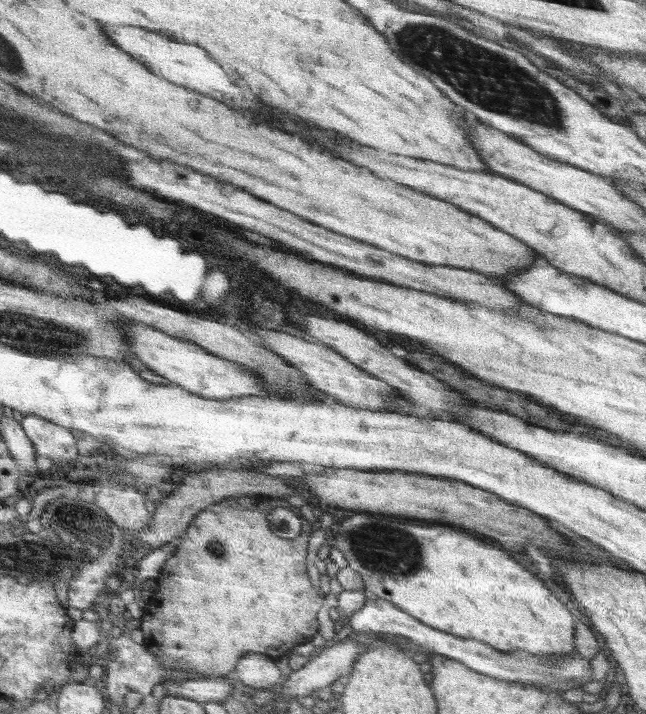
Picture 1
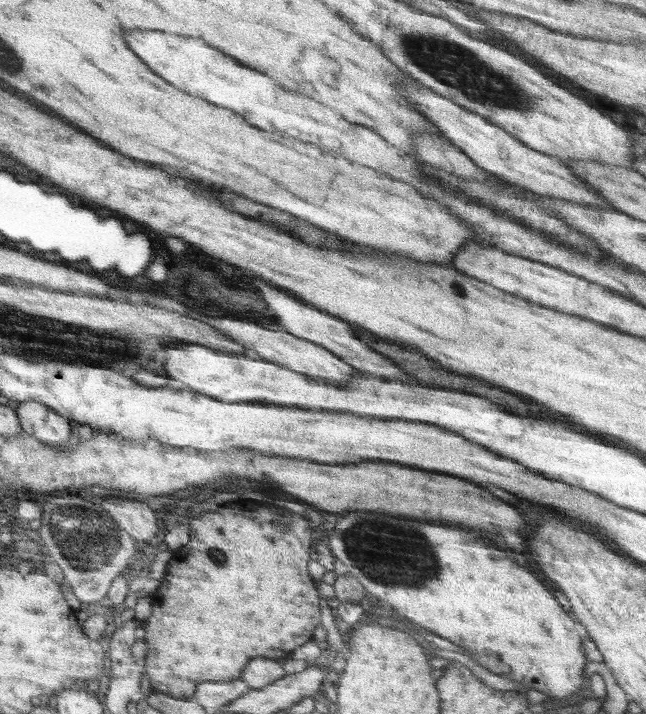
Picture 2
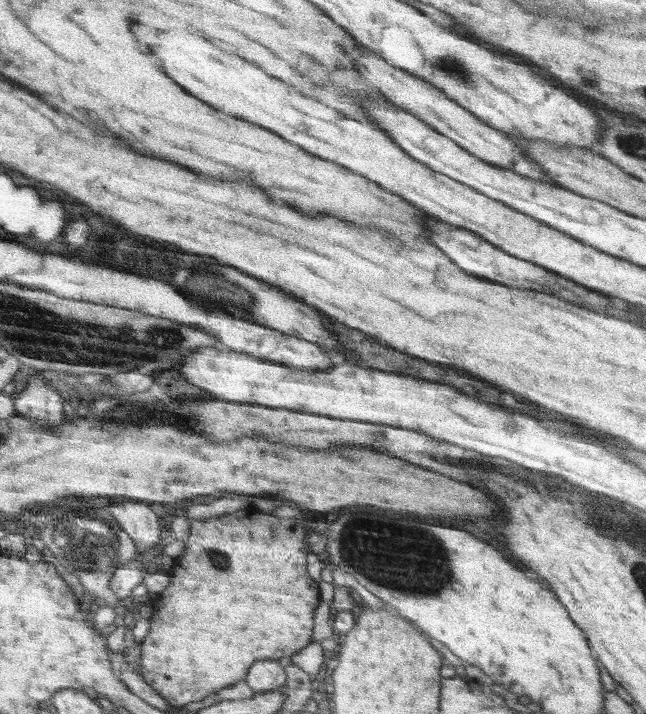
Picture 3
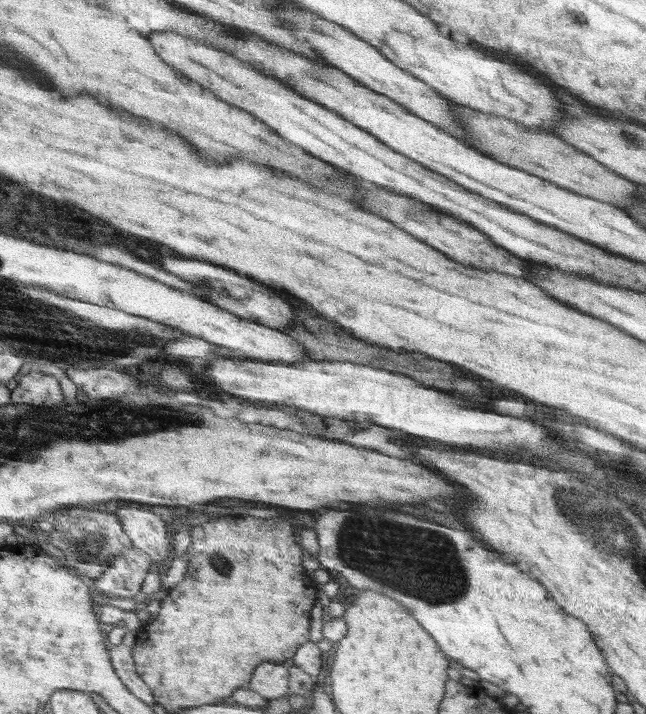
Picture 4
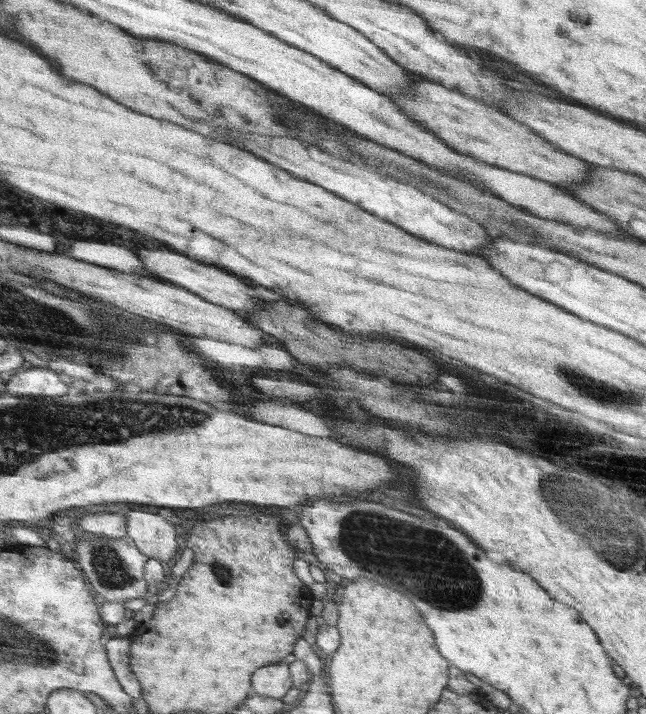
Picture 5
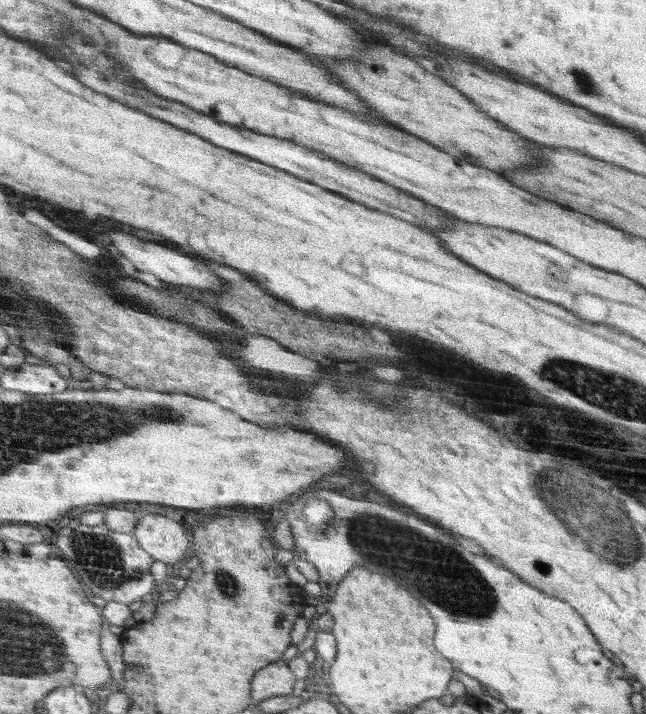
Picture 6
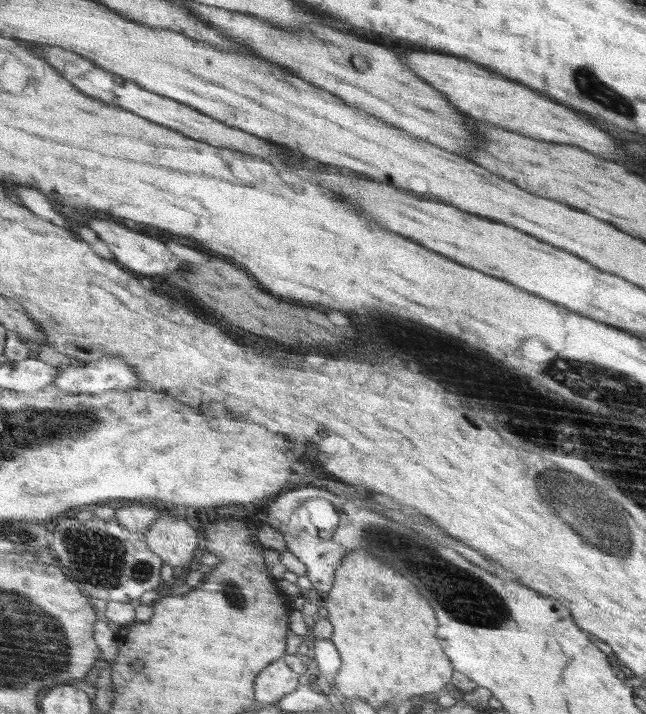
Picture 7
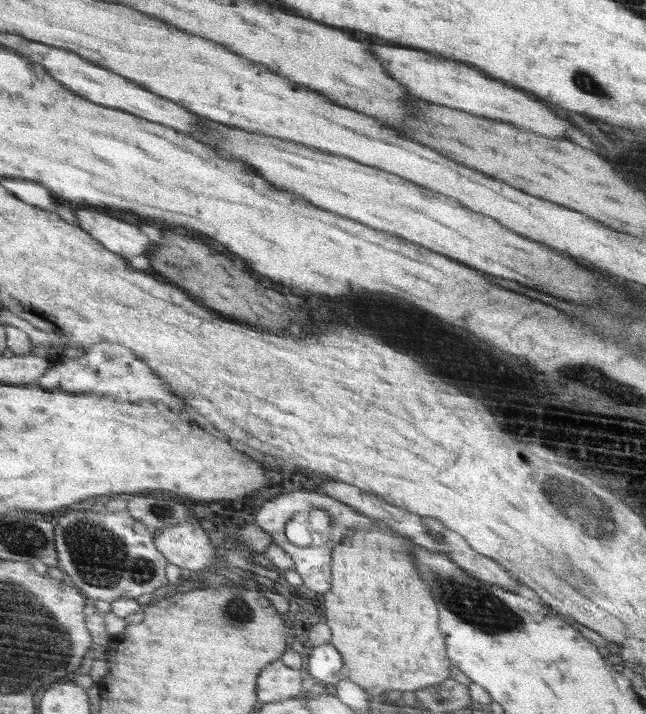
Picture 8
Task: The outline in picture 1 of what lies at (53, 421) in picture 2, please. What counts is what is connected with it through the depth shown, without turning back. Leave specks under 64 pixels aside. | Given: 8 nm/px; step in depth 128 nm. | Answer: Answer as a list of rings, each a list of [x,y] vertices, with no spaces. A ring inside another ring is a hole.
[[[39,414],[25,415],[22,423],[37,452],[53,459],[55,464],[52,471],[68,471],[71,464],[76,466],[81,452],[78,438],[70,428],[42,418]]]

